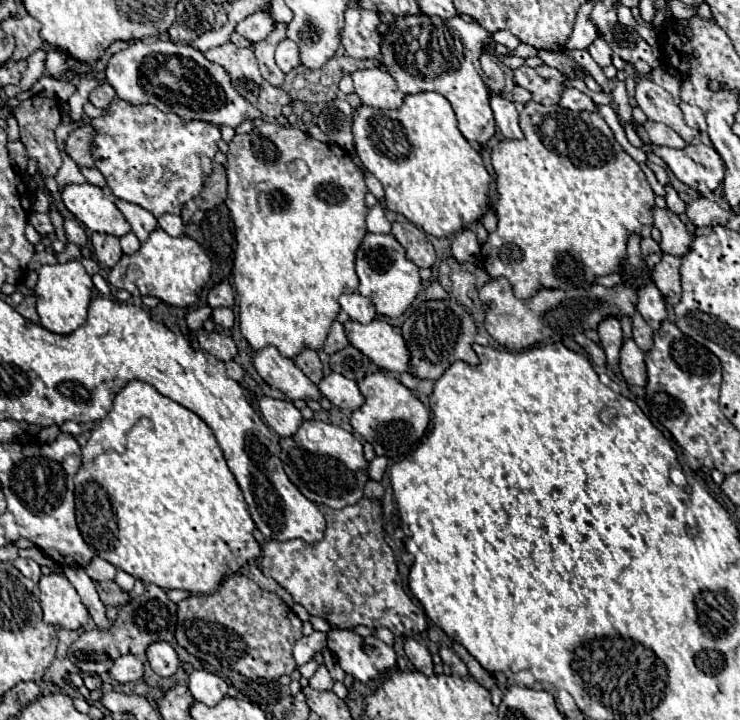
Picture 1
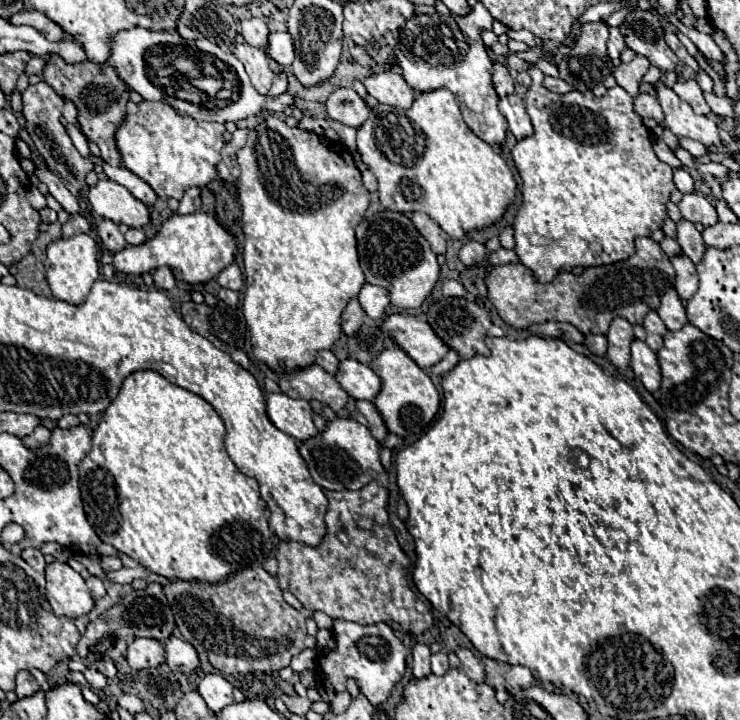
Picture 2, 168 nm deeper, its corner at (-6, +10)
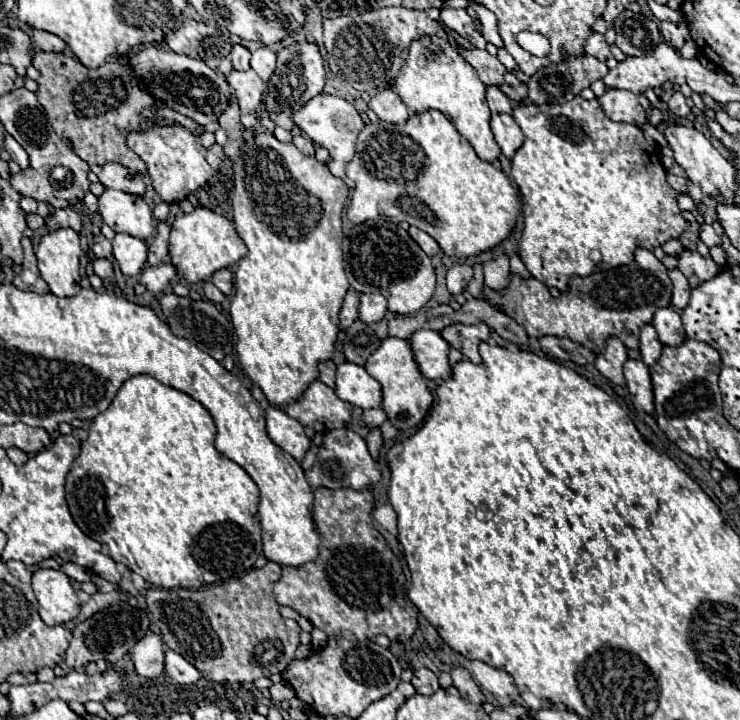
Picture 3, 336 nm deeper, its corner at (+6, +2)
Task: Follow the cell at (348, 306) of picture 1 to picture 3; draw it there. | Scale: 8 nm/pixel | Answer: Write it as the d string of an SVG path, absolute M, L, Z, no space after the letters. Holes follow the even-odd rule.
M372 293L360 295L360 321L376 323L376 321L384 319L386 311L388 311L388 307L386 307L386 299L382 295L372 295Z

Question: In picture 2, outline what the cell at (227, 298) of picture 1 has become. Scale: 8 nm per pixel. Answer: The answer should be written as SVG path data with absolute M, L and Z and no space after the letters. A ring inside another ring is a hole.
M228 265L220 275L218 275L218 285L224 289L232 289L232 291L240 291L244 281L242 281L242 273L238 265Z

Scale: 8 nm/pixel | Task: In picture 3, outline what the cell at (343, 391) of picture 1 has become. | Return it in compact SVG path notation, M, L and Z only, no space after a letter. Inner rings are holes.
M344 361L336 369L336 393L340 399L354 407L372 409L382 405L382 387L368 375L368 371L356 363Z

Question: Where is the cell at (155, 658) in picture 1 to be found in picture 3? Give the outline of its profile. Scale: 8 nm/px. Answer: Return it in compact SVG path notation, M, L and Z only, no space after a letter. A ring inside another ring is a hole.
M166 649L166 673L174 681L186 683L186 685L194 685L202 677L202 673L192 663L188 663L182 655L178 655L172 649Z

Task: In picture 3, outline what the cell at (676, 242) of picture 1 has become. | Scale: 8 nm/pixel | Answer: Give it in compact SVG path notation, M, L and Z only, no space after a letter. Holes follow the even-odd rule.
M684 251L680 257L678 257L678 263L680 263L680 271L684 273L684 277L688 279L688 283L692 287L696 285L702 285L704 281L712 279L716 273L720 273L720 269L724 269L722 265L714 263L712 259L704 259L700 253L696 251Z

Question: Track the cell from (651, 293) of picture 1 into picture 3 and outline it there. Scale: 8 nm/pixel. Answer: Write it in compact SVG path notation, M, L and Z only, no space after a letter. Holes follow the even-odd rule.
M672 307L658 309L656 315L654 315L652 325L656 327L658 337L664 345L682 345L686 341L682 319Z

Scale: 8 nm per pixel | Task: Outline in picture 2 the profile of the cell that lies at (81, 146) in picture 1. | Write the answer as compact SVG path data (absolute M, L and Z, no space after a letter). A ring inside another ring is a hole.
M50 55L46 69L44 69L44 81L60 95L76 103L78 107L78 123L82 127L82 133L88 141L96 143L100 149L100 157L112 165L120 165L120 153L114 143L114 131L120 125L122 117L126 115L126 103L128 103L128 87L118 79L116 71L106 65L96 65L92 61L68 65L58 55Z

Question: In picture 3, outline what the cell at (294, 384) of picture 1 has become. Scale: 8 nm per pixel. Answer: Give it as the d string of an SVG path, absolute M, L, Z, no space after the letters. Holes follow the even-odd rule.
M312 381L296 403L284 407L284 413L296 417L304 427L324 433L346 427L352 419L352 405L342 401L336 391L322 381Z

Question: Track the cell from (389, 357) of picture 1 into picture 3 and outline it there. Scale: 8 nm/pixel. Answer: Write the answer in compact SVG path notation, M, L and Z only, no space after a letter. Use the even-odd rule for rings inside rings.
M420 329L410 337L412 351L420 365L420 371L428 379L450 379L452 369L448 363L450 345L440 337L438 331Z

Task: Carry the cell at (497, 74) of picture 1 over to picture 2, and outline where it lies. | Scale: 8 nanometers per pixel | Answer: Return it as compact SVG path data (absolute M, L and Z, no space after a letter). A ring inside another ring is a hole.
M494 63L492 83L494 83L496 93L498 93L500 97L502 97L502 95L508 95L508 93L514 93L514 79L510 77L510 71L508 71L506 65L502 65L502 63Z

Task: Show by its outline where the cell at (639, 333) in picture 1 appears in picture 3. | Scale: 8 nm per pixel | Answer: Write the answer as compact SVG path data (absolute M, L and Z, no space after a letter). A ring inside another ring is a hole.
M644 325L642 327L642 333L640 333L640 353L642 353L642 361L652 367L660 359L662 347L664 345L660 343L656 329L652 325Z

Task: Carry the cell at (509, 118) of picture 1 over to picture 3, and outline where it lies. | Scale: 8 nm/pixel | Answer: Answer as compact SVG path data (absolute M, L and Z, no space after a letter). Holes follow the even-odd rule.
M494 115L490 121L492 133L496 137L496 143L502 149L502 155L506 159L512 159L516 149L524 143L524 133L512 119L512 115Z

